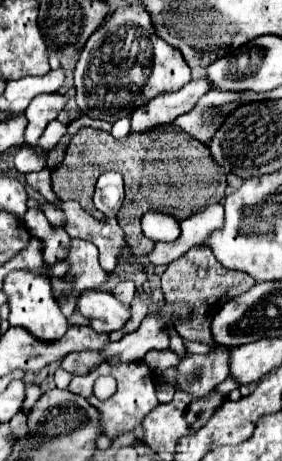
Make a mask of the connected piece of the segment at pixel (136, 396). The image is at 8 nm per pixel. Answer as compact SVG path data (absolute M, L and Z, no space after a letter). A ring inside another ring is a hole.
M136 361L136 363L122 363L118 367L110 367L108 363L102 363L100 367L94 369L94 373L82 375L82 377L74 377L70 387L70 393L74 395L82 395L86 397L100 413L102 417L102 435L114 439L120 433L128 433L134 427L138 427L142 423L142 419L146 417L146 413L150 413L154 407L158 407L158 399L156 399L156 389L154 389L154 381L152 381L152 371L146 363ZM100 375L112 375L118 383L118 391L108 399L108 401L98 401L92 393L92 385L96 381L96 377Z

